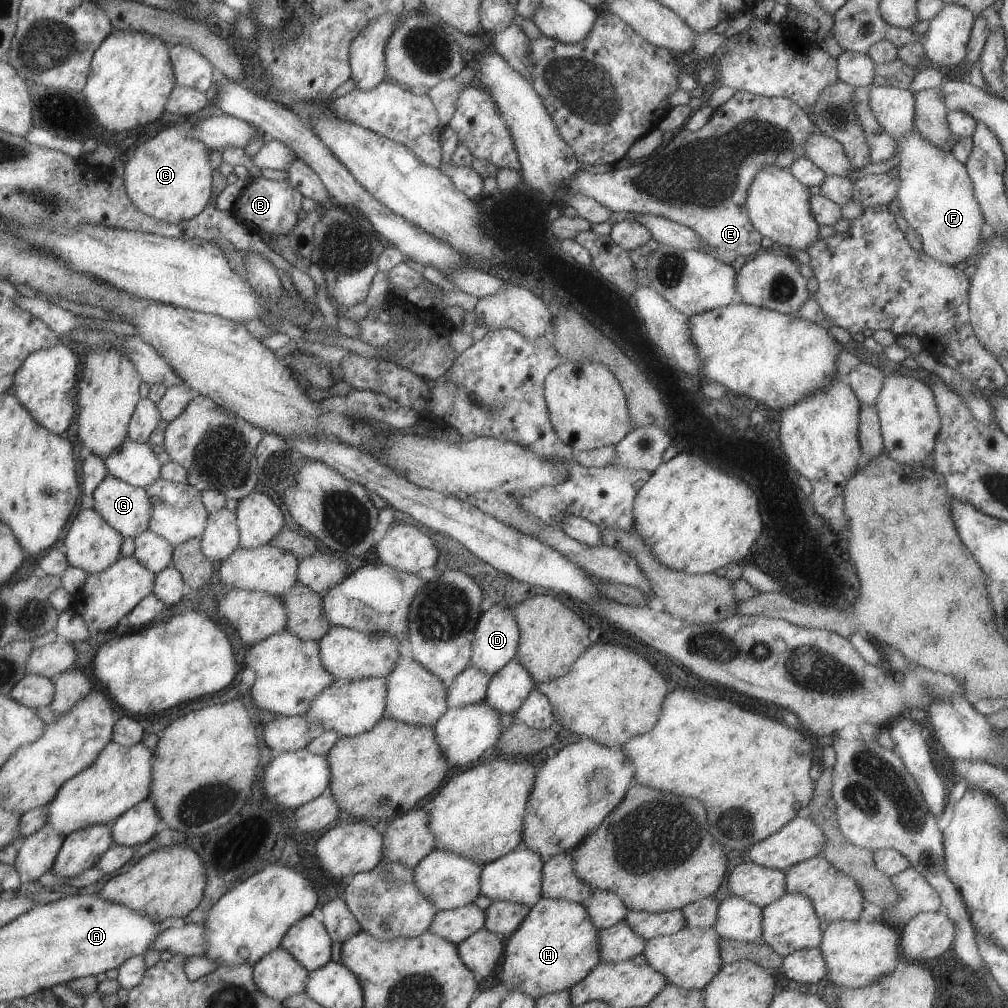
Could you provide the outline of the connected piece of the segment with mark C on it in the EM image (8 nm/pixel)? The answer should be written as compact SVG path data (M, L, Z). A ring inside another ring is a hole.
M202 116L167 126L152 138L142 140L122 172L125 189L135 207L163 223L181 223L200 214L212 196L211 150L191 131Z

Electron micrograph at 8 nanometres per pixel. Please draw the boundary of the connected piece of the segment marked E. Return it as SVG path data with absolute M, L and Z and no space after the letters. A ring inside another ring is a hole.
M737 91L729 101L714 110L709 122L697 132L682 128L666 146L641 164L630 168L613 168L604 174L593 175L576 171L564 186L570 192L595 198L613 211L625 210L631 216L650 213L666 217L675 223L691 228L703 240L703 252L716 260L731 265L738 256L748 259L762 250L763 236L751 223L747 211L748 189L755 176L765 166L781 169L791 167L793 161L805 156L807 138L818 132L809 112L784 97L765 97L748 91Z

